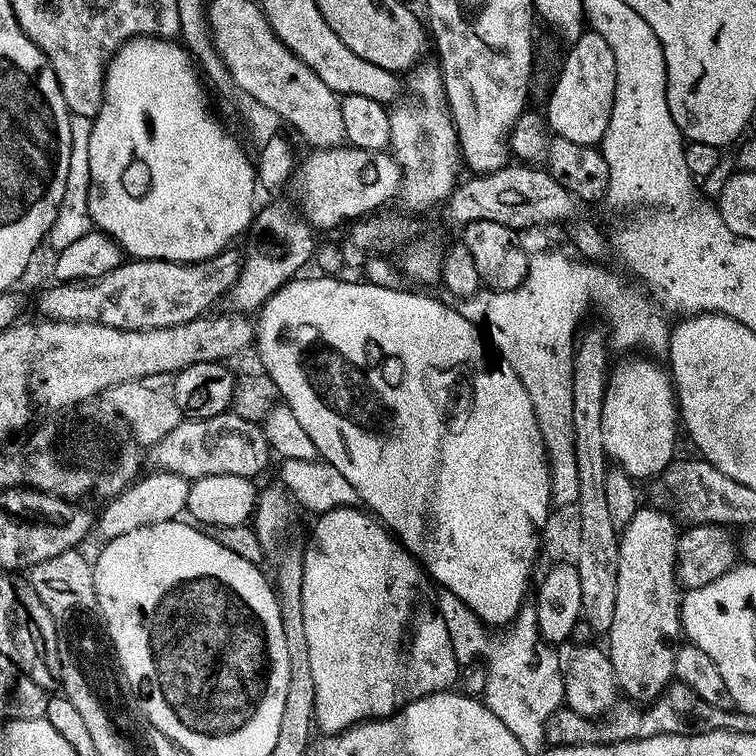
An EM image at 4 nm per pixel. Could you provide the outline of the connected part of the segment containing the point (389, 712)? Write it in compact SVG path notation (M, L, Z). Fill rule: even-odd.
M359 507L335 508L329 512L319 513L315 517L316 525L312 528L312 537L304 548L302 559L302 622L306 632L306 650L310 650L310 671L314 673L314 706L316 715L314 724L324 732L339 734L356 724L363 724L365 720L378 720L393 716L394 713L405 708L412 700L421 700L423 696L432 696L436 692L447 692L456 680L458 661L454 654L454 646L450 642L450 634L446 630L446 622L442 622L433 601L424 597L420 587L426 581L425 573L415 556L376 519L375 516Z

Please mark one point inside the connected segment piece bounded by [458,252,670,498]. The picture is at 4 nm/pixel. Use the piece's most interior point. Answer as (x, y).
(533, 326)

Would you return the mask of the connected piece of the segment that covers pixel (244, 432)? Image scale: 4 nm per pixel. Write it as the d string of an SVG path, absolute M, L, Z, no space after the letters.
M230 410L218 414L214 418L181 419L180 424L174 426L174 430L170 430L170 434L166 434L166 438L162 438L162 442L151 445L146 452L147 463L149 460L153 469L178 474L190 482L214 474L234 474L235 476L256 478L256 475L267 466L268 456L270 457L270 449L264 437L263 427L254 422L246 422L246 418L238 418L238 414L234 414Z

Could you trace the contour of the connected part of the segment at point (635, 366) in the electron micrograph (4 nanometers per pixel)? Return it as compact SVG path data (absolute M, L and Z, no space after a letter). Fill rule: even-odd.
M644 359L648 360L624 360L611 369L602 406L607 459L636 482L659 477L677 455L678 405L673 382L669 373L652 361L655 359Z

